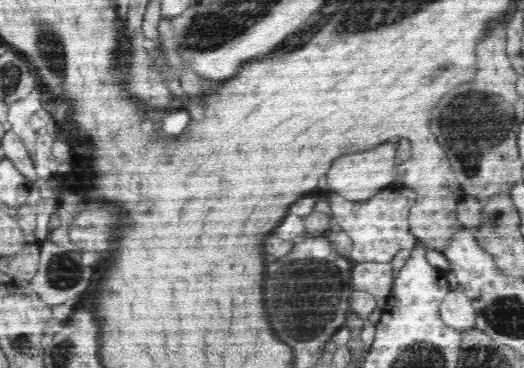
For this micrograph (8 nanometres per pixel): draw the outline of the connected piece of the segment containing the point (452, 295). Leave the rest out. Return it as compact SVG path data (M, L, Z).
M451 290L440 305L441 319L445 325L458 332L468 332L475 327L476 313L471 300L458 290Z

